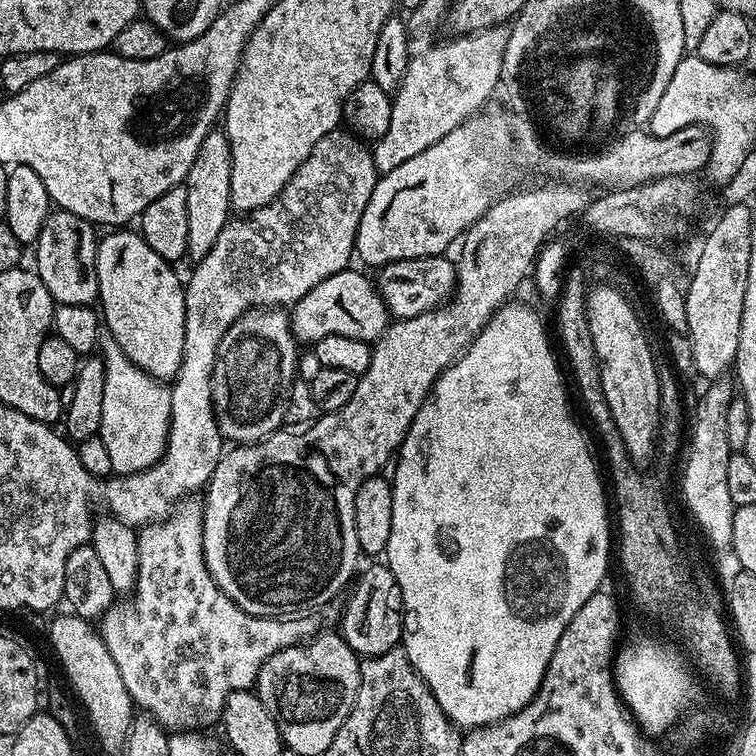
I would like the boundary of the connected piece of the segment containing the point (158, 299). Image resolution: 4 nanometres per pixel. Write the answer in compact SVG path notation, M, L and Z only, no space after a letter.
M112 230L108 237L96 245L96 269L98 270L98 308L102 313L102 324L107 335L146 374L156 380L171 381L178 374L184 343L186 342L186 306L184 305L184 284L176 277L169 261L164 260L144 241L136 230Z

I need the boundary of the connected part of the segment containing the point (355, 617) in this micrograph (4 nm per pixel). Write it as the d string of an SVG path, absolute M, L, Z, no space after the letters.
M387 563L369 564L372 565L355 577L347 593L348 605L344 608L344 628L342 627L344 640L361 658L386 654L397 647L401 643L404 630L404 603L394 574Z

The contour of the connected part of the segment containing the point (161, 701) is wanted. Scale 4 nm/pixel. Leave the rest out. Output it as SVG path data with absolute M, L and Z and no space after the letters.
M185 498L166 519L145 527L136 538L136 587L130 598L117 599L98 621L99 634L106 650L110 650L110 658L118 665L118 674L122 674L122 682L126 682L133 705L169 733L219 725L230 694L249 691L270 657L311 640L322 628L316 614L297 614L291 618L251 616L242 606L226 598L204 561L203 525L203 503L196 498Z

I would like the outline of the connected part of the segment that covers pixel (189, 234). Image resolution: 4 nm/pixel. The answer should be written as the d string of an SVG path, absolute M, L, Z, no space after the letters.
M214 130L206 134L182 186L186 190L186 256L189 261L197 262L210 254L210 246L218 242L218 234L222 234L222 226L228 224L232 212L230 142L223 131Z

